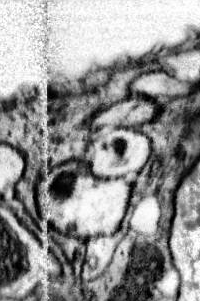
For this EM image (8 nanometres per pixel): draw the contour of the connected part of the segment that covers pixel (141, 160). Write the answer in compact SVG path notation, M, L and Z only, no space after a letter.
M107 129L91 141L95 155L89 159L95 179L123 177L133 181L151 155L151 141L137 129Z

